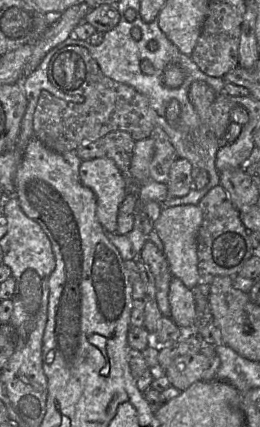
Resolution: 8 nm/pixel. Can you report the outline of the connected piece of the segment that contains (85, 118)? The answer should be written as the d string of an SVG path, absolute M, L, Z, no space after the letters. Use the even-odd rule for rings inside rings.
M66 46L58 51L49 63L48 78L60 91L69 95L82 95L85 98L82 103L73 103L59 99L47 91L41 92L33 115L34 137L55 152L61 154L75 151L81 144L97 140L113 131L125 131L134 141L139 141L150 137L151 131L156 126L148 98L131 86L104 76L96 60L83 46Z

